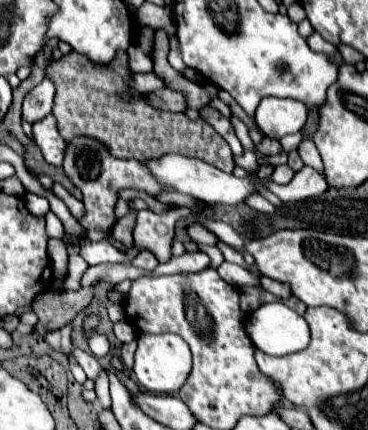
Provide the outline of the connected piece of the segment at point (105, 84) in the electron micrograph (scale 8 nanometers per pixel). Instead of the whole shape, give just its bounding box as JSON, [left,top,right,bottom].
[47,51,233,171]

